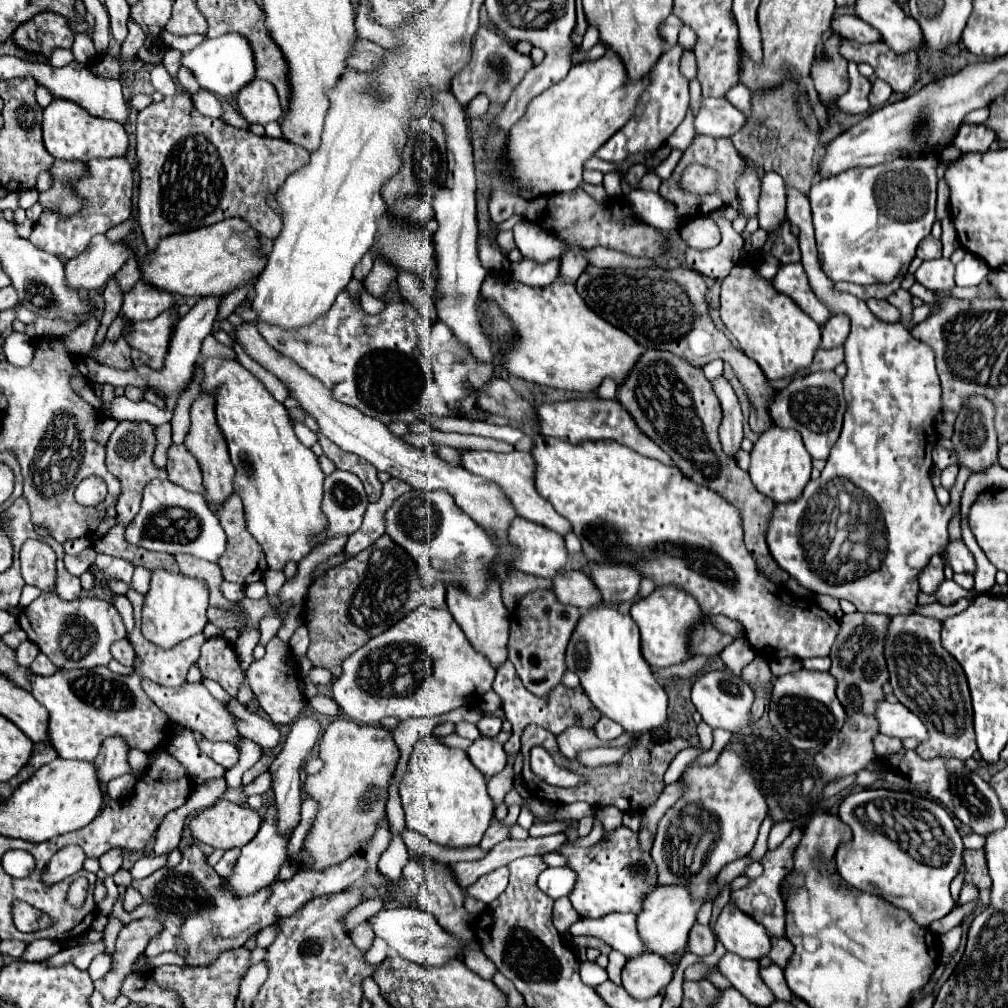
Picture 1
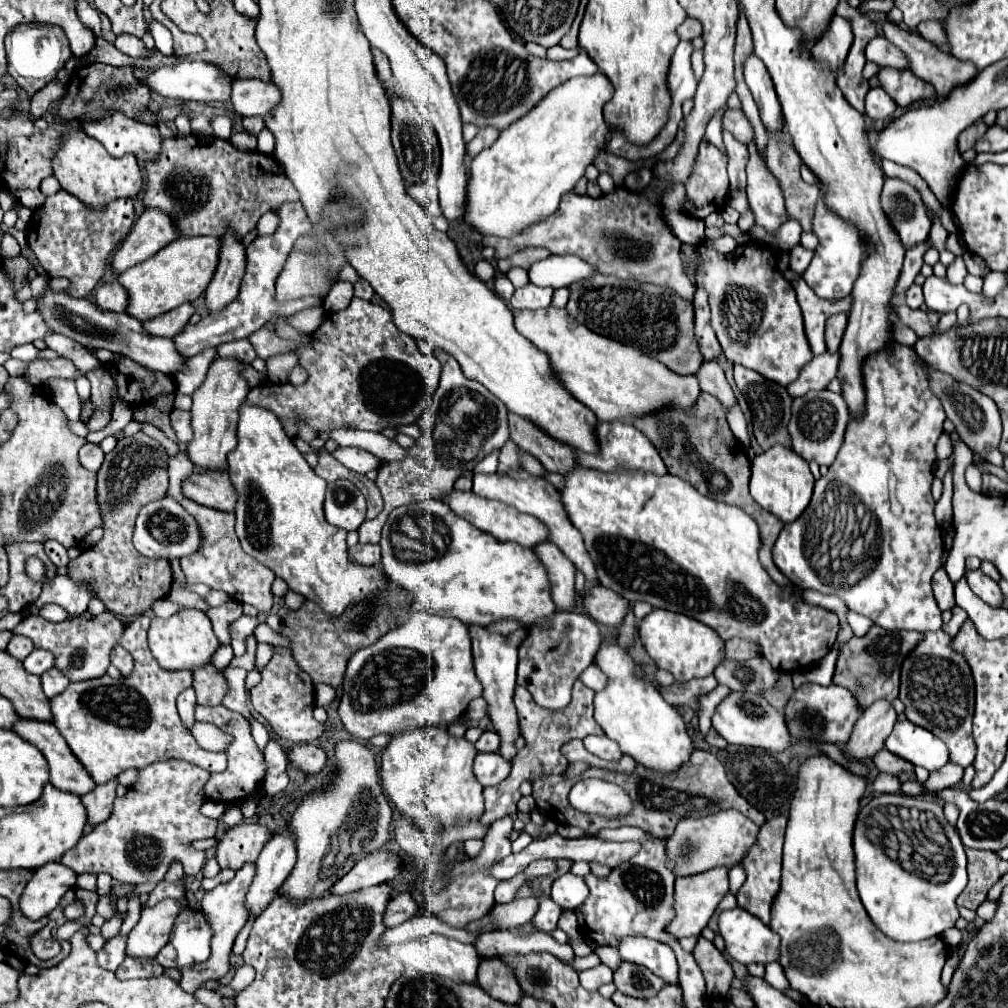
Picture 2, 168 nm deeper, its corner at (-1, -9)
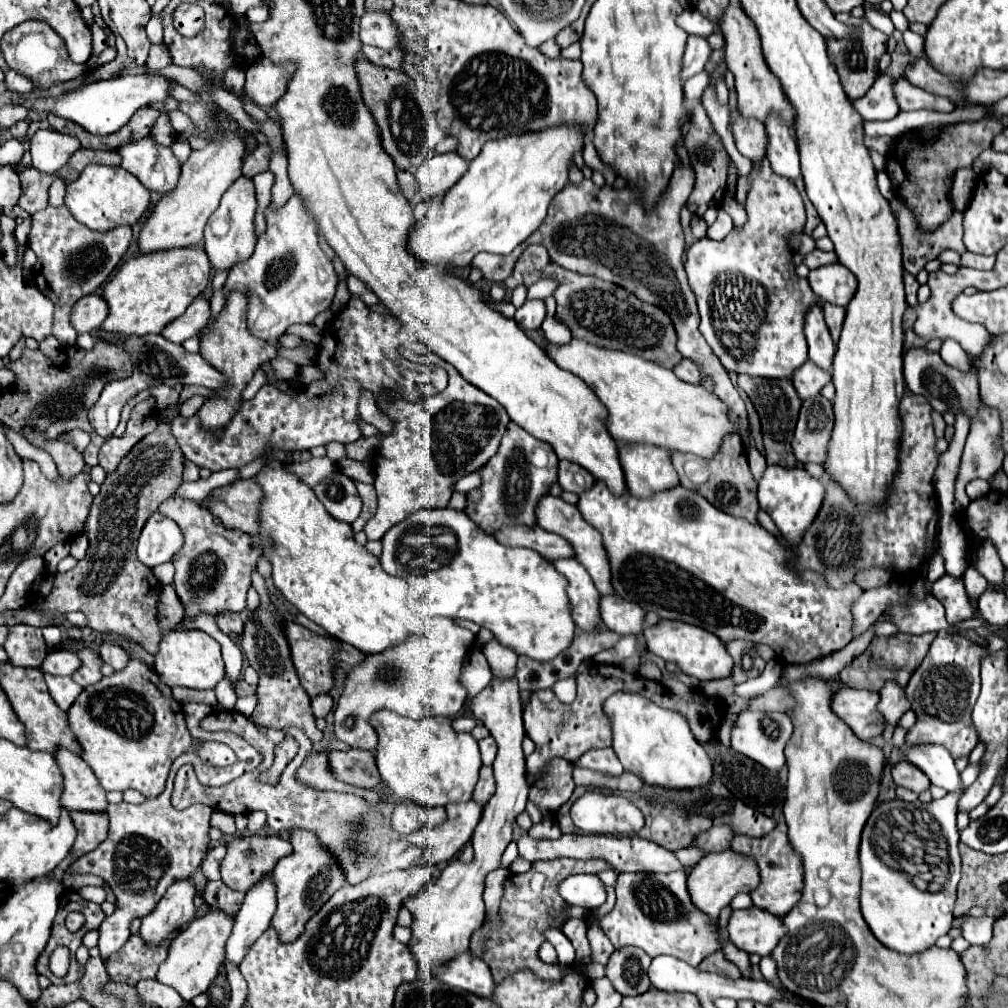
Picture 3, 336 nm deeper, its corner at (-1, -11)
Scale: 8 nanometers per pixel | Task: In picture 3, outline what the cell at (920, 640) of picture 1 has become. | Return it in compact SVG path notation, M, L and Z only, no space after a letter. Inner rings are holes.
M949 631L937 633L927 657L905 687L907 695L913 699L913 711L917 713L915 727L907 731L905 747L937 743L943 745L953 755L953 759L965 757L975 749L979 735L971 723L971 711L979 697L981 659L987 655L989 651L973 643L969 637Z

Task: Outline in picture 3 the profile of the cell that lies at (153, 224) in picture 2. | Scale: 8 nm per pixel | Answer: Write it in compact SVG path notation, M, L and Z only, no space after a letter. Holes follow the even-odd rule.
M223 131L221 141L211 141L207 147L193 151L181 169L181 179L169 195L163 195L155 205L151 217L139 235L139 251L163 251L173 247L193 247L203 241L203 229L211 213L219 207L219 201L227 187L241 177L243 157L247 143L237 131Z

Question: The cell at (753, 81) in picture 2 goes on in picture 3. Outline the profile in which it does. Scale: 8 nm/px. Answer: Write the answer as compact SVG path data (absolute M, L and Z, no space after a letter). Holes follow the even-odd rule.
M771 115L765 127L769 135L767 159L771 163L771 169L789 181L801 177L797 139L793 139L791 129L787 129L787 125L781 125L777 115Z

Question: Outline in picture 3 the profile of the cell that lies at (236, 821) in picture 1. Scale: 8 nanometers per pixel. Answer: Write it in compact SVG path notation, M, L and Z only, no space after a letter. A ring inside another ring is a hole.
M251 835L251 837L235 837L231 843L227 843L227 855L221 861L221 877L223 883L229 889L247 893L253 885L257 885L265 875L273 871L277 861L281 857L287 857L293 853L293 847L287 839L281 837L261 837L261 835Z

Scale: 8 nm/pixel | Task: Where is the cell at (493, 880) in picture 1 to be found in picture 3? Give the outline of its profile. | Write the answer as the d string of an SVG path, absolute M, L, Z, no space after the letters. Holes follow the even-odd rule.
M493 679L489 687L485 687L479 695L469 699L469 705L471 705L471 713L475 715L475 719L479 719L491 731L499 747L497 759L493 763L493 777L497 783L497 793L485 805L481 813L481 821L473 831L471 845L475 847L475 859L471 863L461 863L461 861L449 863L449 867L441 873L441 877L433 885L425 887L423 891L419 891L417 897L411 897L403 903L413 915L411 941L407 943L407 947L415 955L419 975L427 983L437 983L437 977L433 973L441 969L445 963L449 963L451 959L455 959L459 953L465 953L469 949L471 933L483 925L485 875L499 867L501 851L511 843L515 817L521 811L525 811L527 793L529 793L525 755L521 749L525 729L523 729L523 717L521 717L523 707L519 703L517 679L503 679L503 681Z

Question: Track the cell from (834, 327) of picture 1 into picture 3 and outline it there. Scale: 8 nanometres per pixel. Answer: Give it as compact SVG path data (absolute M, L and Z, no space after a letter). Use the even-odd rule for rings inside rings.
M823 303L823 315L825 315L825 323L831 331L831 337L833 341L839 339L839 333L841 333L841 325L843 325L843 319L845 319L845 307L837 307L833 303Z

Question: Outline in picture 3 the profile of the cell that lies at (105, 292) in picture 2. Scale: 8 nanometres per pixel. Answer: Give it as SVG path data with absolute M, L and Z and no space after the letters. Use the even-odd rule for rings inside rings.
M89 295L73 305L69 323L77 333L91 333L105 321L105 315L107 303L99 295Z

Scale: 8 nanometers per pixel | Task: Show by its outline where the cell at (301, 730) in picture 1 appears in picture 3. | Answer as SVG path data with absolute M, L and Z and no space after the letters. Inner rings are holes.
M267 875L257 887L251 887L251 891L245 893L245 901L235 917L233 933L225 945L225 963L239 965L243 961L249 947L269 927L275 905L277 899L273 895L271 875Z

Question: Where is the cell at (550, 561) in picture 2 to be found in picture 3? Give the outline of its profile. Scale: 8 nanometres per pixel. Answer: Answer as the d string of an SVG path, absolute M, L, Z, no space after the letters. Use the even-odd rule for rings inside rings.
M559 559L553 561L555 569L569 579L567 595L573 609L573 619L581 631L595 631L601 623L599 615L599 599L601 593L593 585L589 573L575 559Z

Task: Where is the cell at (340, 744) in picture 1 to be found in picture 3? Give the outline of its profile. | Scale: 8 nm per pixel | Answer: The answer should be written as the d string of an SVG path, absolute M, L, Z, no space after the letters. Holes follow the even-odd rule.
M293 831L291 845L293 845L293 855L281 859L271 873L277 891L277 911L271 919L271 927L277 931L281 943L293 943L305 931L305 923L345 883L337 863L329 859L329 853L323 847L319 847L313 835L309 835L307 831Z

